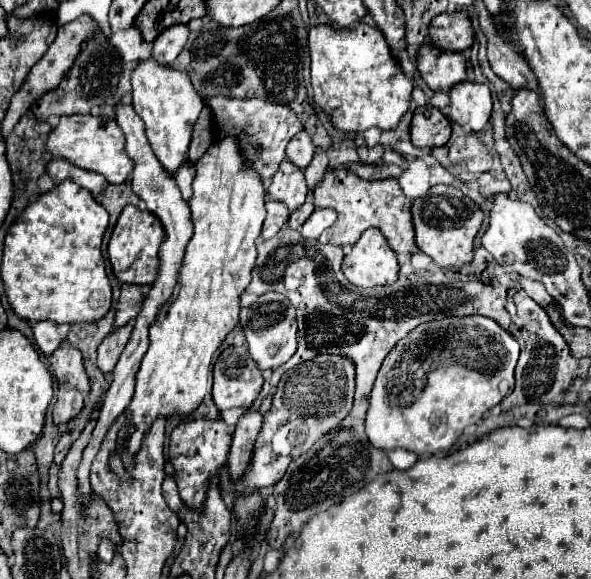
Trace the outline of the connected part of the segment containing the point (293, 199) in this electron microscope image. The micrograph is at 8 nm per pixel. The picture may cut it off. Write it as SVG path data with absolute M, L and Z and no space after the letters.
M283 160L281 168L277 170L277 176L273 176L267 192L273 200L285 202L291 212L297 210L305 202L305 196L307 196L307 182L305 182L303 170L297 168L295 164L291 164L289 160Z

